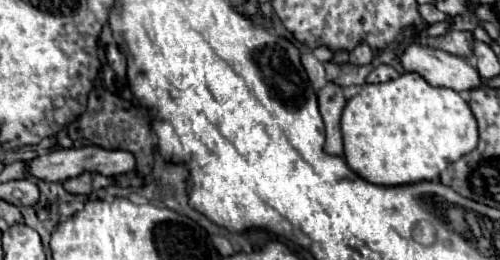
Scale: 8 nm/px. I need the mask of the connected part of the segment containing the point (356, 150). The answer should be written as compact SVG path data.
M405 72L397 80L385 84L361 86L343 110L341 130L347 166L377 186L405 186L437 180L451 162L457 162L457 158L469 154L477 146L477 122L463 96L451 88L435 88L415 72Z

